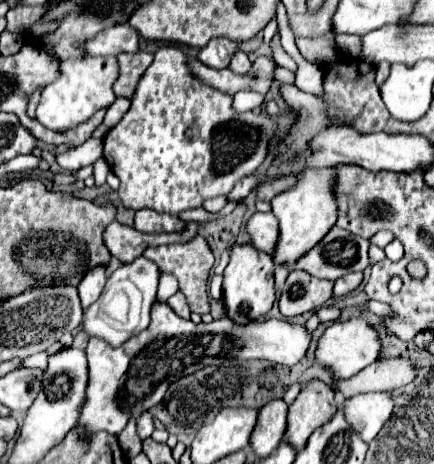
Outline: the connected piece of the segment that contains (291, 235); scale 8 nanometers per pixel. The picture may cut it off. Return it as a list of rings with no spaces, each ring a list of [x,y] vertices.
[[[332,168],[310,170],[310,172],[300,176],[296,188],[292,188],[288,192],[282,192],[280,196],[276,196],[270,202],[272,204],[272,214],[280,220],[280,234],[278,234],[274,254],[272,254],[272,260],[274,260],[276,266],[278,264],[294,266],[336,224],[338,214],[336,214],[336,202],[332,200],[332,184],[334,184]]]

